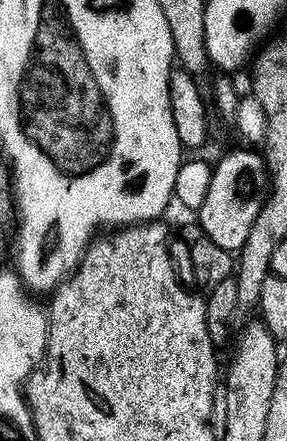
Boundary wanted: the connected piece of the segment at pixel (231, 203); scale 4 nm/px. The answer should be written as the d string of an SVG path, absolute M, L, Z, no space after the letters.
M228 152L212 168L212 181L206 201L209 212L206 234L210 242L218 242L222 250L235 253L246 242L250 226L260 213L264 197L270 191L270 177L265 157L256 152Z

